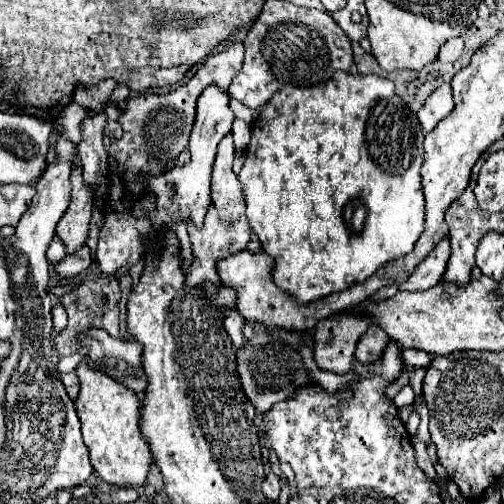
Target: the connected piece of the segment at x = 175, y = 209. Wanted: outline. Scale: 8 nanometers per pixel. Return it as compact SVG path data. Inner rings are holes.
M208 86L198 98L196 124L190 134L188 150L192 154L192 160L184 166L172 168L162 178L146 180L150 190L156 194L156 212L158 212L158 220L154 224L156 234L160 234L166 228L172 228L178 220L194 222L196 228L202 228L206 210L210 206L210 172L212 172L212 162L216 156L216 146L230 132L232 122L234 122L234 112L228 106L228 92L222 92L216 86Z

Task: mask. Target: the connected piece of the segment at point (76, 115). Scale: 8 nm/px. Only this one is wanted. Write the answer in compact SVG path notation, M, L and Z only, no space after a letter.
M70 102L70 104L62 110L62 114L60 114L60 118L58 118L58 124L62 126L62 132L64 132L74 144L80 144L80 140L82 140L82 130L80 130L80 126L82 126L82 120L84 120L88 114L90 114L88 108L82 108L80 104Z

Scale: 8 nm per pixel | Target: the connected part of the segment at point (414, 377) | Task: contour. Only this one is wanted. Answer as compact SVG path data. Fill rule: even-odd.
M414 368L412 372L410 372L410 386L414 388L414 392L416 392L416 396L422 392L420 388L422 388L422 378L424 378L424 374L426 374L426 370L428 368Z

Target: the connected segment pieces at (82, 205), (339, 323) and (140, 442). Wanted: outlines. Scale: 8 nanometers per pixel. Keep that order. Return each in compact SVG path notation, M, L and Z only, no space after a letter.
M74 166L74 174L70 180L72 180L70 206L56 226L56 234L64 242L66 254L74 254L86 244L92 214L92 190L82 180L82 170L78 166Z
M356 312L334 314L314 328L314 360L320 370L346 374L352 368L354 348L370 320Z
M86 360L76 366L76 376L80 382L80 394L74 406L82 424L84 444L90 452L90 464L100 474L100 478L110 484L142 488L150 472L152 456L138 424L142 406L140 398L130 388L118 384L103 372L90 368Z

